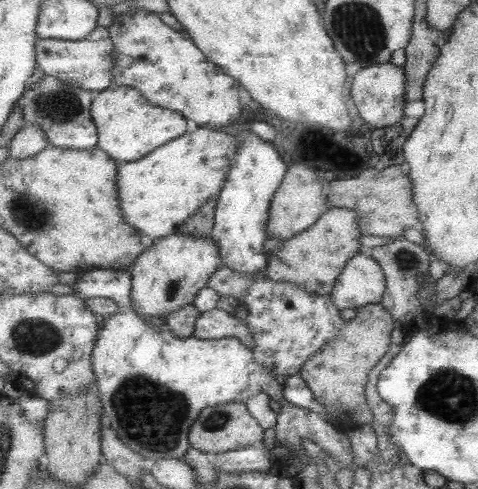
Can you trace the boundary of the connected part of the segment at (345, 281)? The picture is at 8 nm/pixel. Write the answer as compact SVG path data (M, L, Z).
M367 251L355 255L341 273L331 294L339 309L358 310L379 304L386 293L386 274Z

